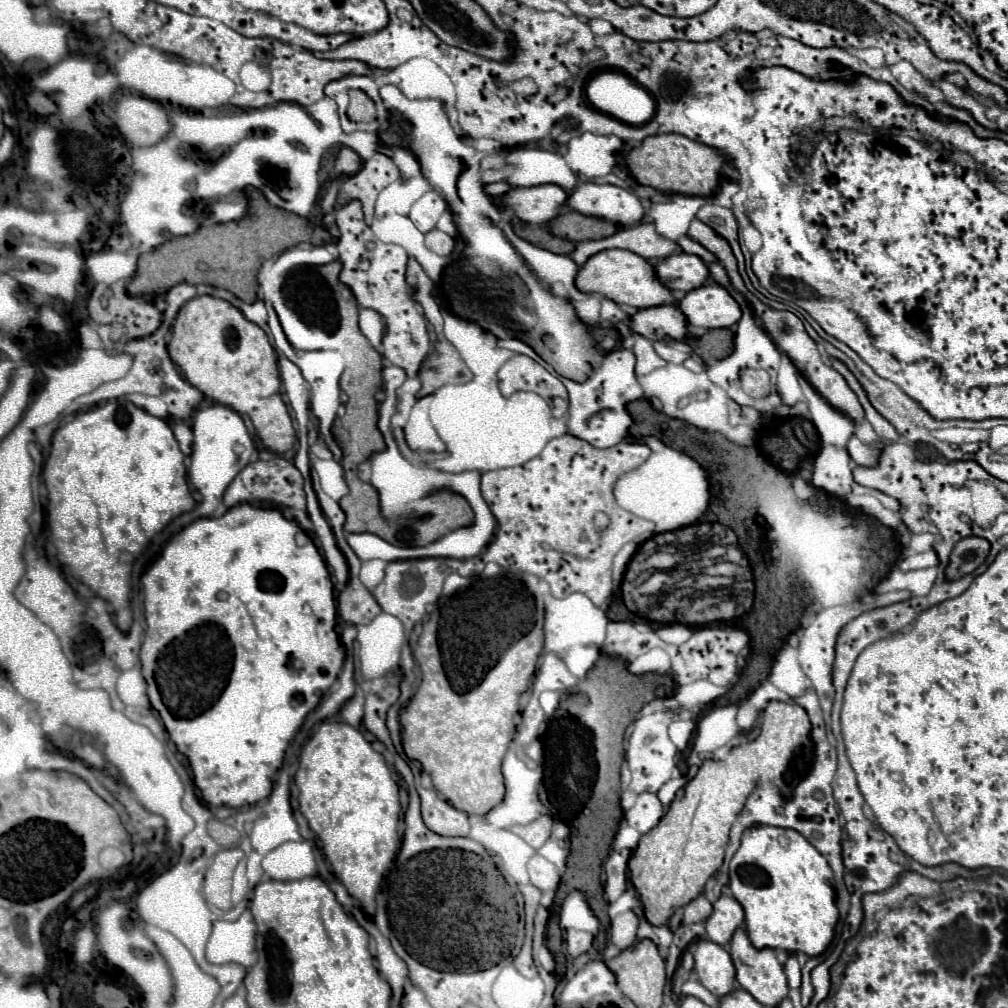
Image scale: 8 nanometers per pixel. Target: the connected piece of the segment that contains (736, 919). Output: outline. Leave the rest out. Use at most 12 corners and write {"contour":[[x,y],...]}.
{"contour":[[736,898],[712,904],[706,936],[726,946],[744,922]]}

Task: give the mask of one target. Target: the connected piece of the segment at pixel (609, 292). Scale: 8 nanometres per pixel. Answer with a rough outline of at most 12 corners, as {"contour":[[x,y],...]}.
{"contour":[[602,250],[576,288],[634,308],[674,304],[654,266]]}

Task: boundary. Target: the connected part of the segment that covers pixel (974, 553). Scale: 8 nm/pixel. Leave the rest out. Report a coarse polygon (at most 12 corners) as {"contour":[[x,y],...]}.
{"contour":[[962,538],[946,566],[946,580],[974,572],[988,556],[990,542]]}

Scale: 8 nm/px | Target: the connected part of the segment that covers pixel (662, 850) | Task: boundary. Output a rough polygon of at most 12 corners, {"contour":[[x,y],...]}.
{"contour":[[768,702],[756,740],[704,760],[640,838],[652,926],[702,894],[756,786],[808,760],[810,720]]}

